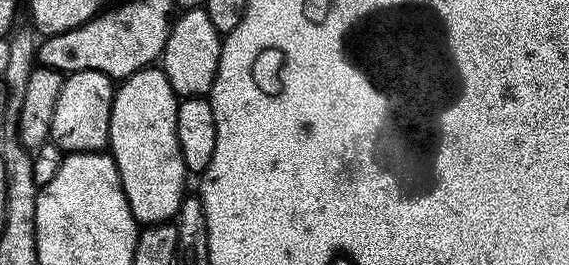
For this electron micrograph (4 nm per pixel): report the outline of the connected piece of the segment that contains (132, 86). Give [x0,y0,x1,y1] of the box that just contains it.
[108,66,188,226]

